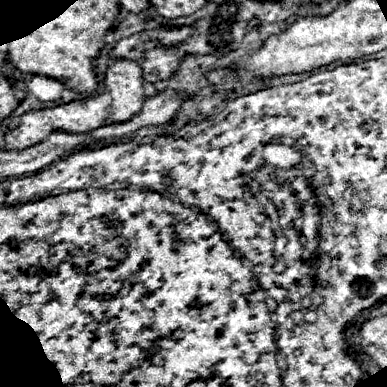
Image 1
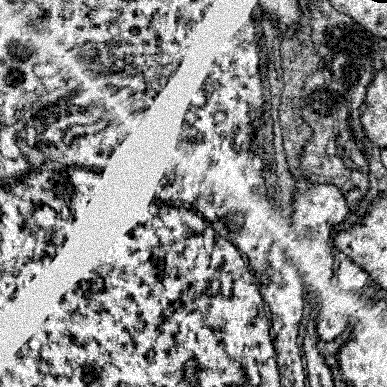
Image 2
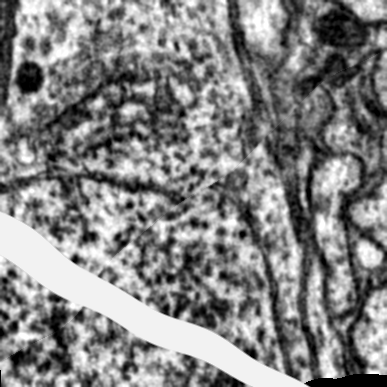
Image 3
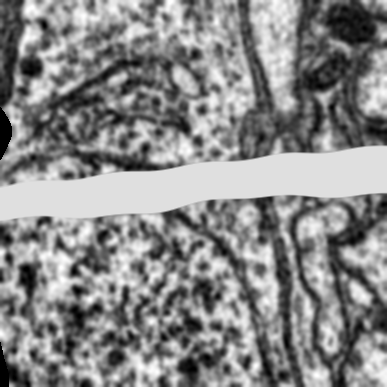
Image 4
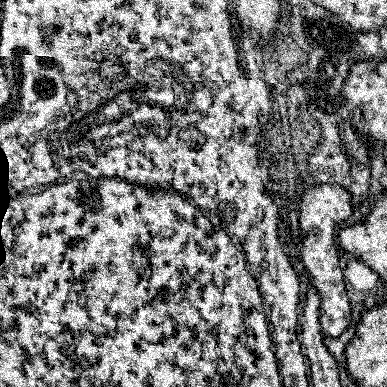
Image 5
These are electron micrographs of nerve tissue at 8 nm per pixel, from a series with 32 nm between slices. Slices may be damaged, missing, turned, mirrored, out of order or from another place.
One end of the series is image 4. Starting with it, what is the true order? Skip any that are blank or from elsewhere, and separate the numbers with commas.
4, 1, 3, 5, 2

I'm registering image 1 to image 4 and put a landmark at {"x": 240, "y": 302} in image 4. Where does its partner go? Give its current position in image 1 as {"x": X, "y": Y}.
{"x": 86, "y": 197}

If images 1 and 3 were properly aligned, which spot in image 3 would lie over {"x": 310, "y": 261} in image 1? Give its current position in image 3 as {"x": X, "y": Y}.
{"x": 74, "y": 117}

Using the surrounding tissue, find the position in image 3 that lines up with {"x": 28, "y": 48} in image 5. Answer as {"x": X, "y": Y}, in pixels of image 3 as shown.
{"x": 38, "y": 38}

